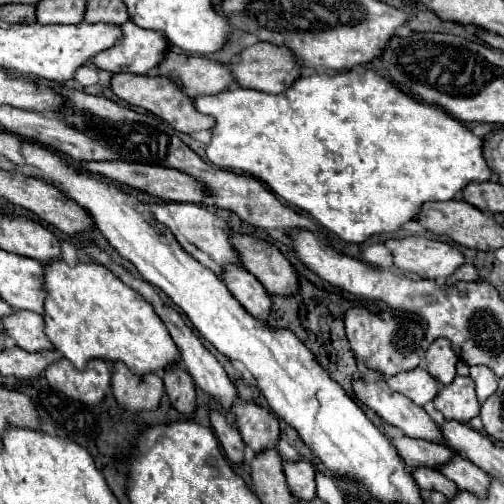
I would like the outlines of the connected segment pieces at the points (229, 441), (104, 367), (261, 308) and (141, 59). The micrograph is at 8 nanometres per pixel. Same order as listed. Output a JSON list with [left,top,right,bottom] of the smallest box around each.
[[211,412,245,464],[45,358,111,406],[223,266,273,322],[93,22,167,74]]

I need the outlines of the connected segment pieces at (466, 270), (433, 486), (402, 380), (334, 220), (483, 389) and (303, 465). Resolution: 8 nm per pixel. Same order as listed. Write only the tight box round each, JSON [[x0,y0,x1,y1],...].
[[453,264,477,282],[413,466,459,498],[387,366,439,406],[193,70,493,242],[471,366,497,404],[285,462,315,500]]

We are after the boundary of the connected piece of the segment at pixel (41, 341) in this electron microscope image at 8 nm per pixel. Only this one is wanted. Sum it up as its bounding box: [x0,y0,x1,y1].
[3,312,55,352]

